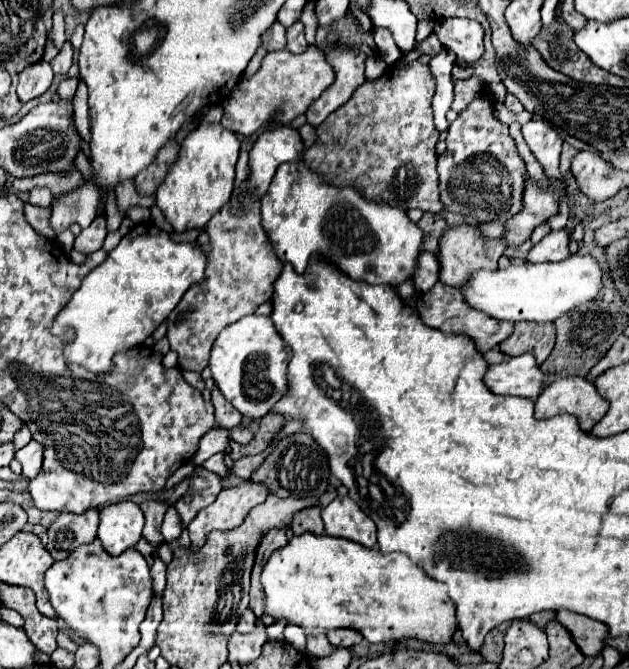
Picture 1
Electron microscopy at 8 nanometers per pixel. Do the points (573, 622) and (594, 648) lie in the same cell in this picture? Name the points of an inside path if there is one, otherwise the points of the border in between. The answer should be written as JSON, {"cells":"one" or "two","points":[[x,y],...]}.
{"cells":"one","points":[[588,631]]}

